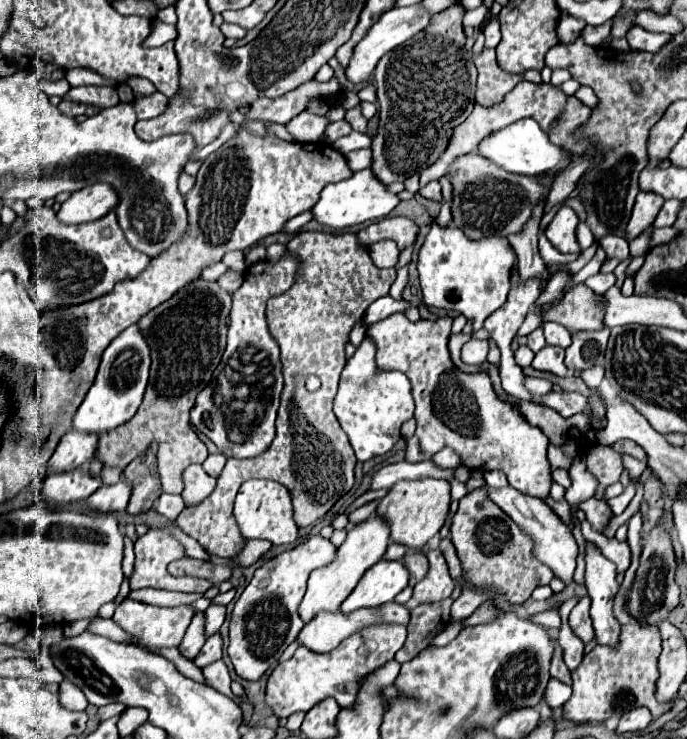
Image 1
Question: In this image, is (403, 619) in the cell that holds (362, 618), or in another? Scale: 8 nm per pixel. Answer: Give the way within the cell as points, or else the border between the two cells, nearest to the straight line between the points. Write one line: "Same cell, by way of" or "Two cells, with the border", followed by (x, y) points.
Same cell, by way of (382, 616)

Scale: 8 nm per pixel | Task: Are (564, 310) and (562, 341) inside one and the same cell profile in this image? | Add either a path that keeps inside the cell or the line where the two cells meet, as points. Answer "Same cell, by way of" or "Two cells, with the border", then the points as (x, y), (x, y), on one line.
Two cells, with the border (544, 322), (554, 321), (555, 323), (560, 323), (561, 325), (563, 325), (563, 327), (566, 327), (572, 334)

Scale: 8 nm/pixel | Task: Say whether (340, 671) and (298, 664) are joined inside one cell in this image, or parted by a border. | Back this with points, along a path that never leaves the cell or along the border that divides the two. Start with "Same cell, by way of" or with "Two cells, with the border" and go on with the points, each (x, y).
Same cell, by way of (319, 675)

